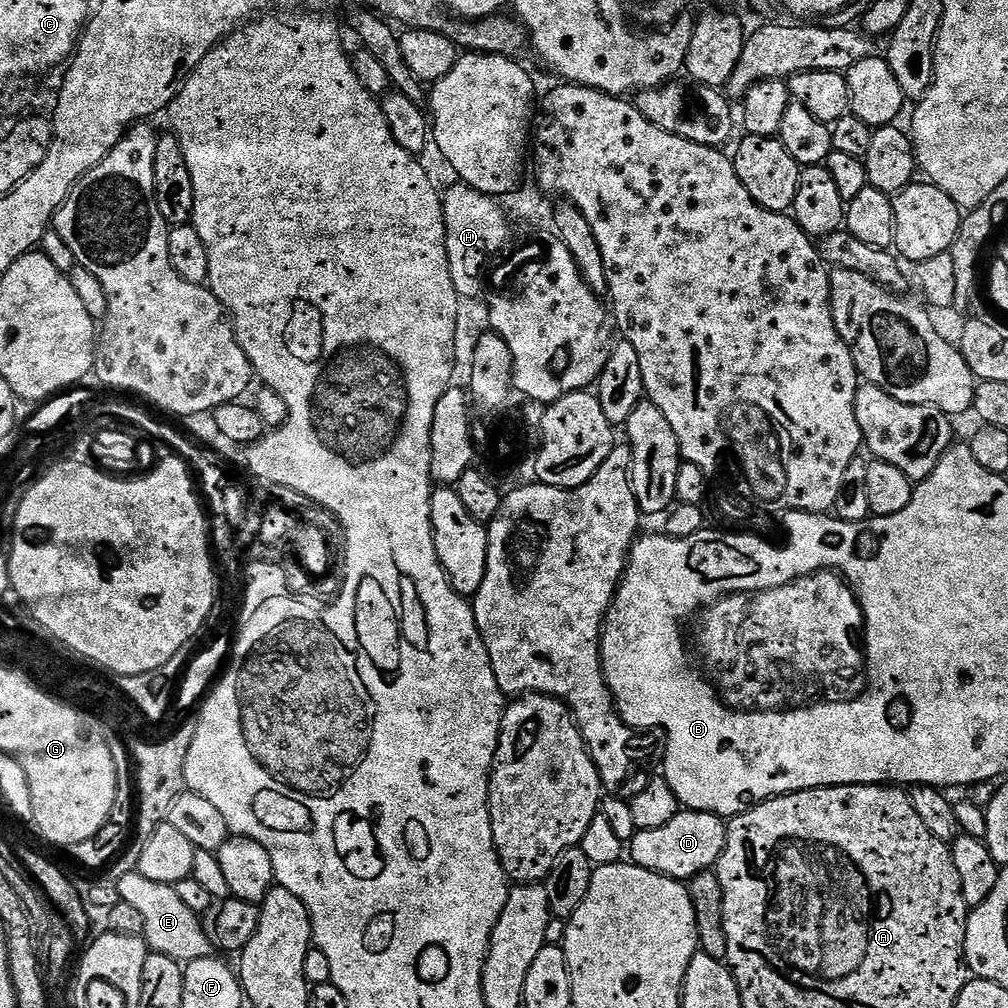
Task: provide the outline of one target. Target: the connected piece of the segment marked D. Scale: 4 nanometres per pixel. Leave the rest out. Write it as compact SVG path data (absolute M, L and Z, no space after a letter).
M681 810L658 830L639 830L630 842L630 860L640 868L687 882L700 872L715 869L726 846L728 829L715 812Z

